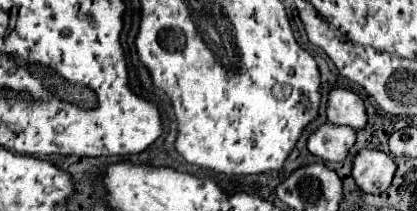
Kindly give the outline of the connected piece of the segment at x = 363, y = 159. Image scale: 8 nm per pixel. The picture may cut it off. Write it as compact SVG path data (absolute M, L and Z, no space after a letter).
M362 150L354 158L352 176L364 194L382 194L390 188L396 172L394 160L380 150Z

